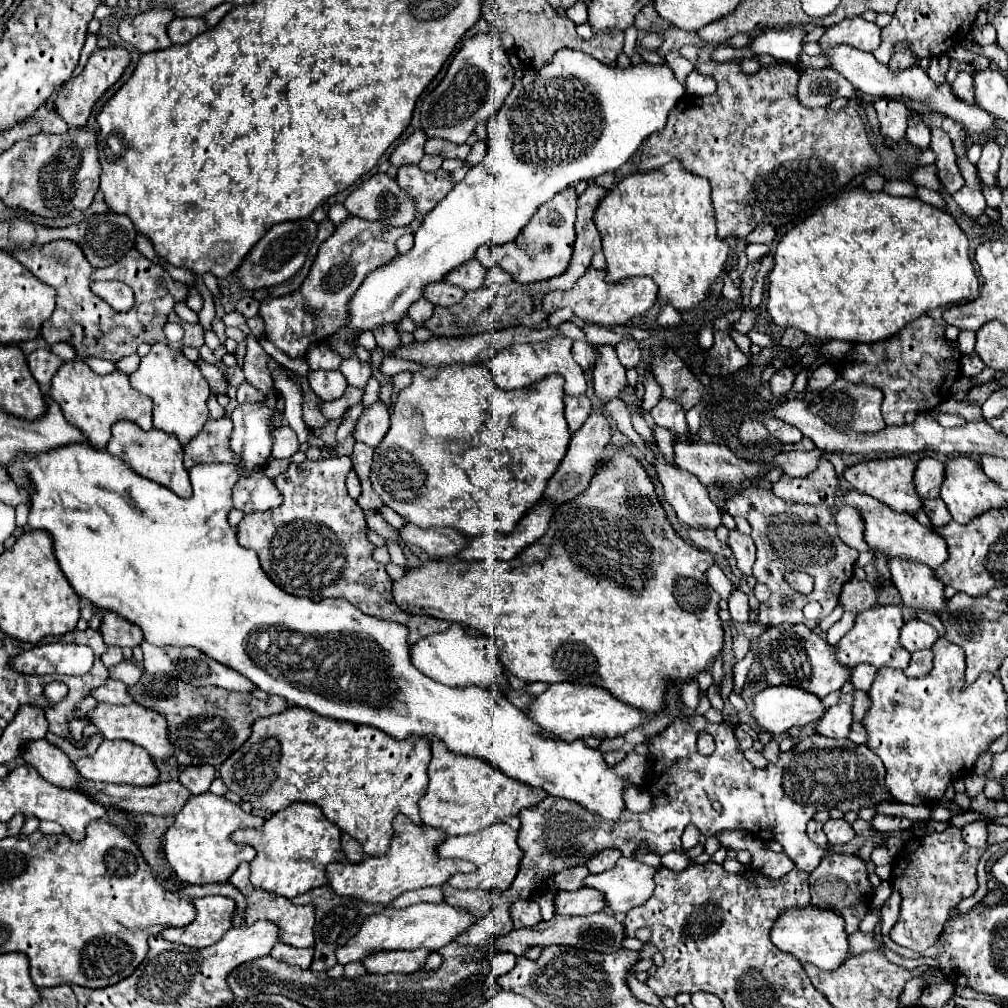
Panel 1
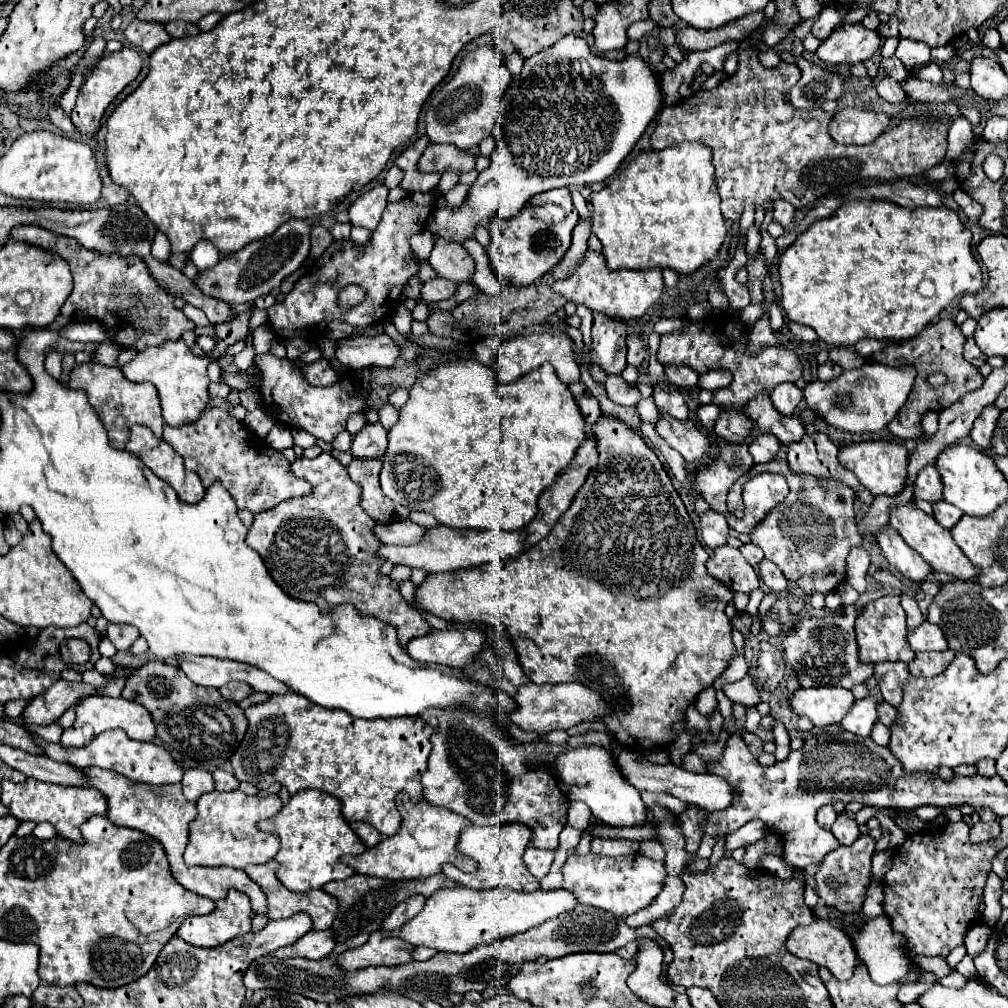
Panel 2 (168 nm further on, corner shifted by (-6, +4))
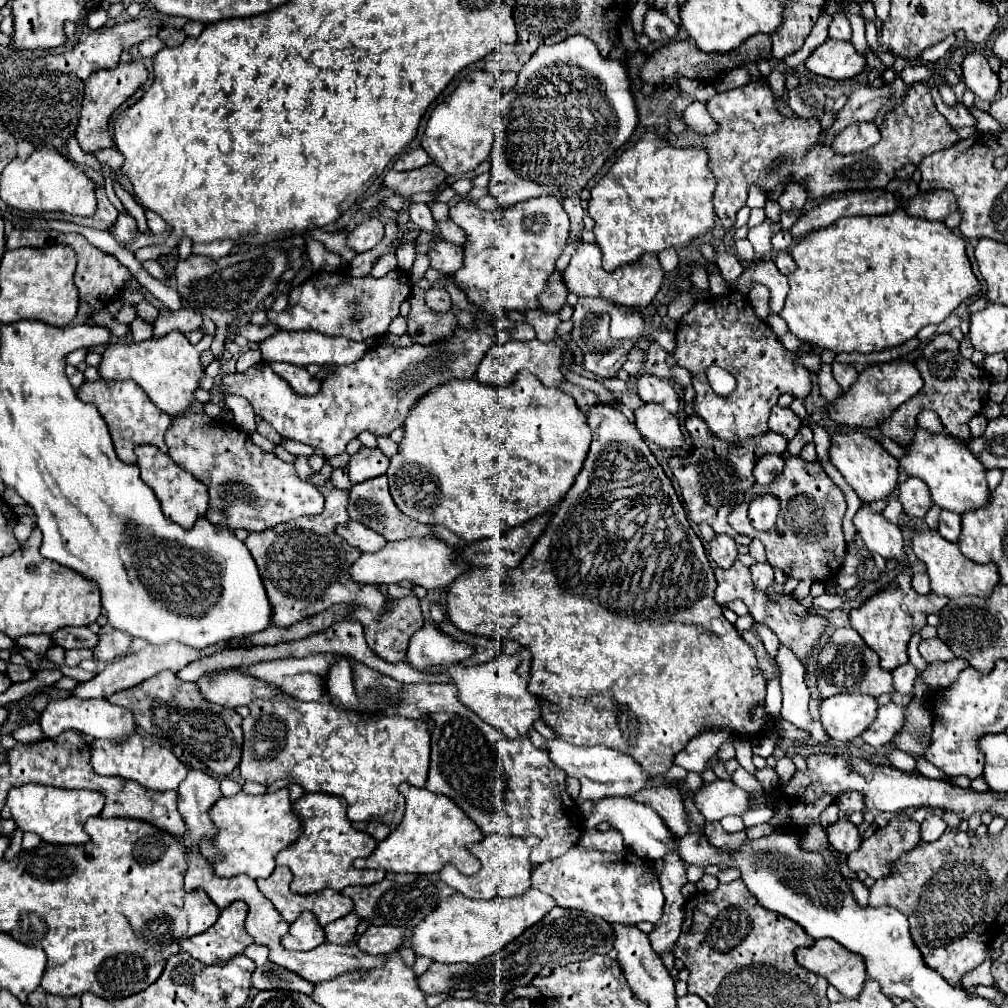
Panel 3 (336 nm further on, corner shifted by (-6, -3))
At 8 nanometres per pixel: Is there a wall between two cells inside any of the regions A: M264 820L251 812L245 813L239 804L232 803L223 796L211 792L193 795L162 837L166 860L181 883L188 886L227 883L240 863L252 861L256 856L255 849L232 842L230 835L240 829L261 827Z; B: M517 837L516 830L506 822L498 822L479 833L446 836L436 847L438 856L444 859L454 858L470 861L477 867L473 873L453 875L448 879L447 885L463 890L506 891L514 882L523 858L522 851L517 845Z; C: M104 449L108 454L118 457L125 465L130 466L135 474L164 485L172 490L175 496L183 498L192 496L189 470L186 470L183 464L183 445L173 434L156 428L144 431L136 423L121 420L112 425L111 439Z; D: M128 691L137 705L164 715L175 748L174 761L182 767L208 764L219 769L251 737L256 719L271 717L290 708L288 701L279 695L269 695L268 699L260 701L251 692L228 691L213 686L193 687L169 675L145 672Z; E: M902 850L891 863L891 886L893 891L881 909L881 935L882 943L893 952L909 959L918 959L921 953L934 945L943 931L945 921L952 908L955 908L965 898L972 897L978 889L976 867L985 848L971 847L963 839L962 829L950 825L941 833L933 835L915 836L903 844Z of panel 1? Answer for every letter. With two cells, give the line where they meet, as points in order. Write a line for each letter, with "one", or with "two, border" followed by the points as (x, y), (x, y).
A: one
B: one
C: one
D: one
E: two, border (893, 889), (899, 892), (901, 903), (897, 919), (888, 936), (897, 944), (920, 953)

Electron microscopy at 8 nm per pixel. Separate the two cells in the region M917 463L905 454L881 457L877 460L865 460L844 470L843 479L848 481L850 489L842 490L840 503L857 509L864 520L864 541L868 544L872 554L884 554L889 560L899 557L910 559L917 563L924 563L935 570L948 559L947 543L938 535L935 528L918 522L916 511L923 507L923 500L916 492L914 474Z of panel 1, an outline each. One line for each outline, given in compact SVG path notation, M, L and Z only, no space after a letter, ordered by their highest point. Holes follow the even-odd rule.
M905 454L891 455L889 457L880 456L877 460L865 460L846 468L843 479L846 479L845 481L848 481L851 489L855 489L858 493L870 495L888 505L894 511L916 516L916 511L923 507L923 500L920 499L916 492L914 481L916 466L917 463Z
M855 489L842 490L840 503L857 509L864 520L864 541L872 554L884 554L889 560L899 557L924 563L935 570L948 559L947 543L938 535L935 528L925 526L908 513L894 511L870 495L858 493Z

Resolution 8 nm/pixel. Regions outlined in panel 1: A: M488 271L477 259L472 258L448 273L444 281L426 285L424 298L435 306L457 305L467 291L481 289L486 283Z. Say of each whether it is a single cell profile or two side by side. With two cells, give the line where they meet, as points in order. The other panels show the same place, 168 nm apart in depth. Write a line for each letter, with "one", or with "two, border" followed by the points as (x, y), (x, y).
A: two, border (444, 281), (455, 284), (466, 292)

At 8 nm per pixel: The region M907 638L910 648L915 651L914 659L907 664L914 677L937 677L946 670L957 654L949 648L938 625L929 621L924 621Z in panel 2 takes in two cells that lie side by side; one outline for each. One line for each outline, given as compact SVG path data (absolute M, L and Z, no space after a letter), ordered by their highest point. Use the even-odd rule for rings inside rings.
M924 621L914 632L908 636L908 644L915 653L928 651L939 652L949 649L948 642L938 625Z
M950 648L939 652L918 652L915 653L914 659L907 665L911 676L924 678L937 677L939 673L943 673L946 670L956 654Z

